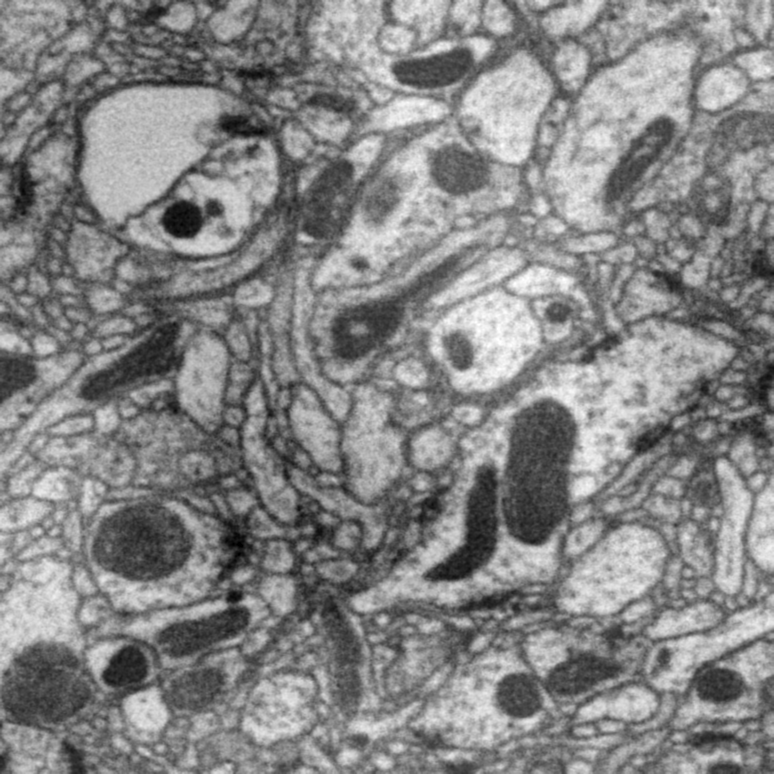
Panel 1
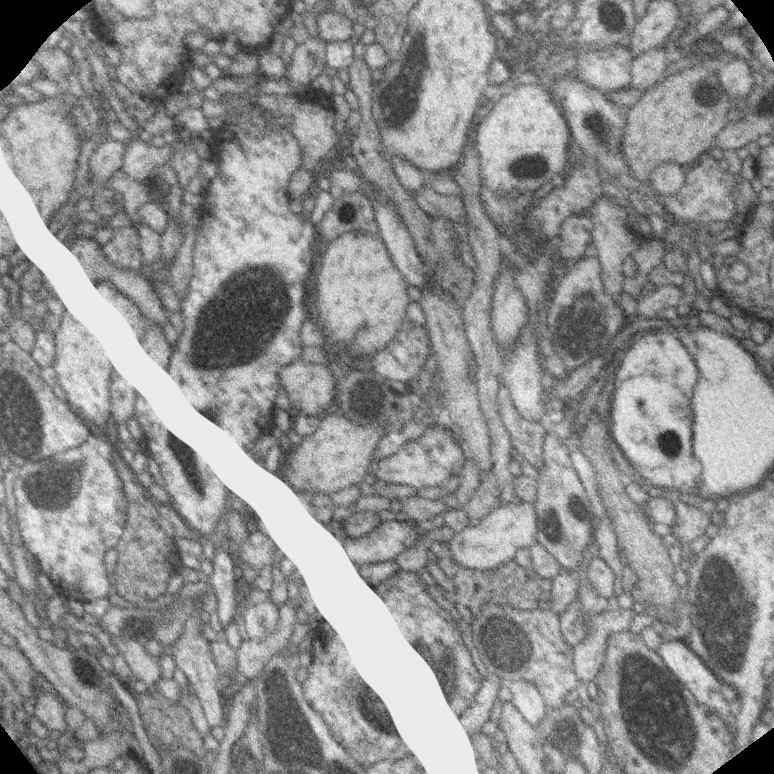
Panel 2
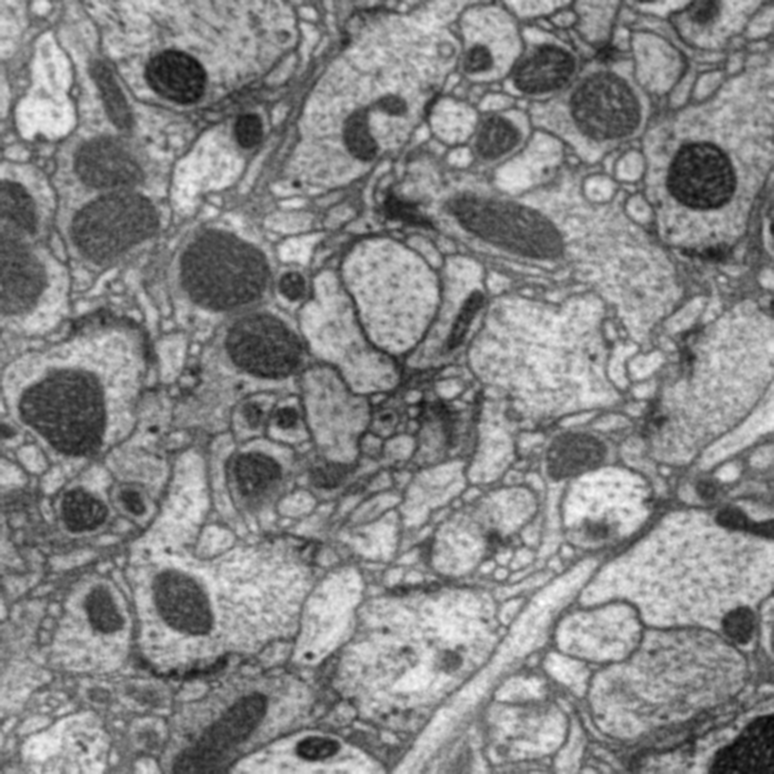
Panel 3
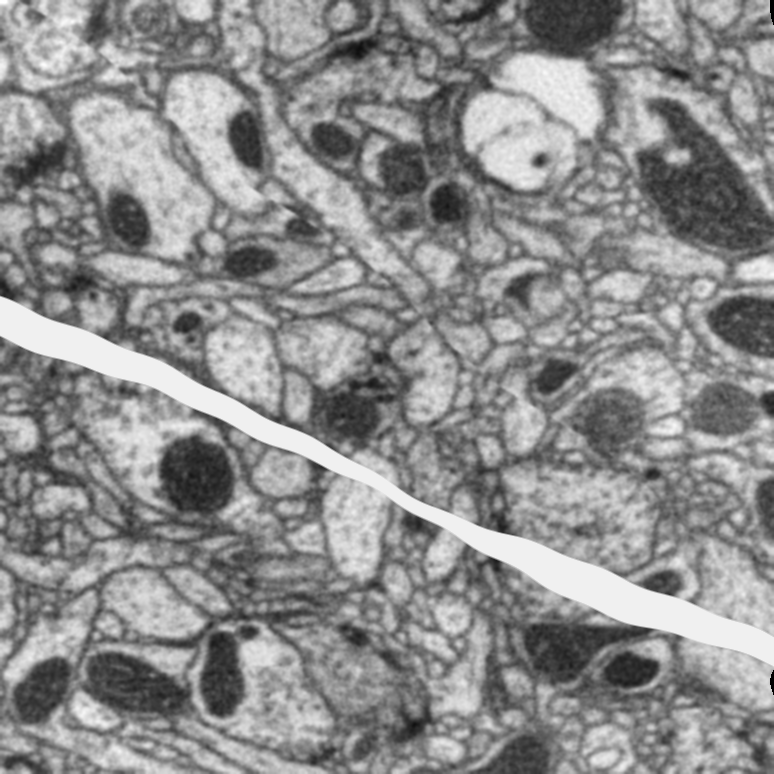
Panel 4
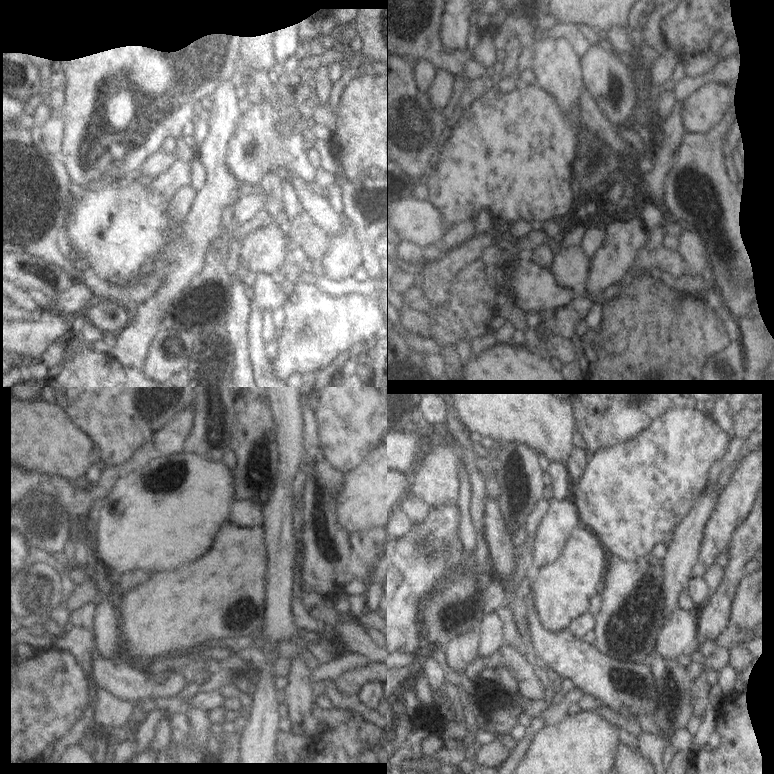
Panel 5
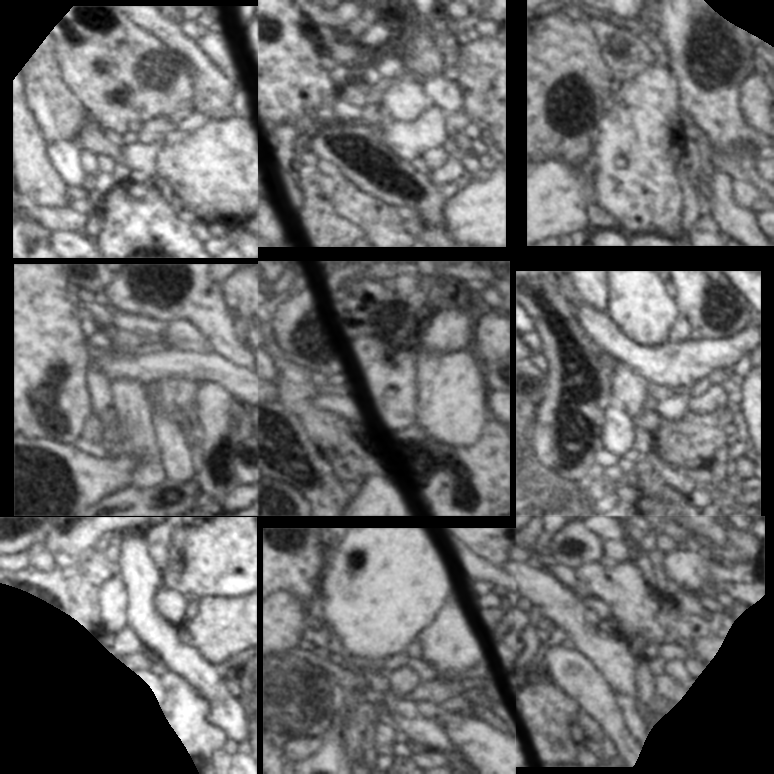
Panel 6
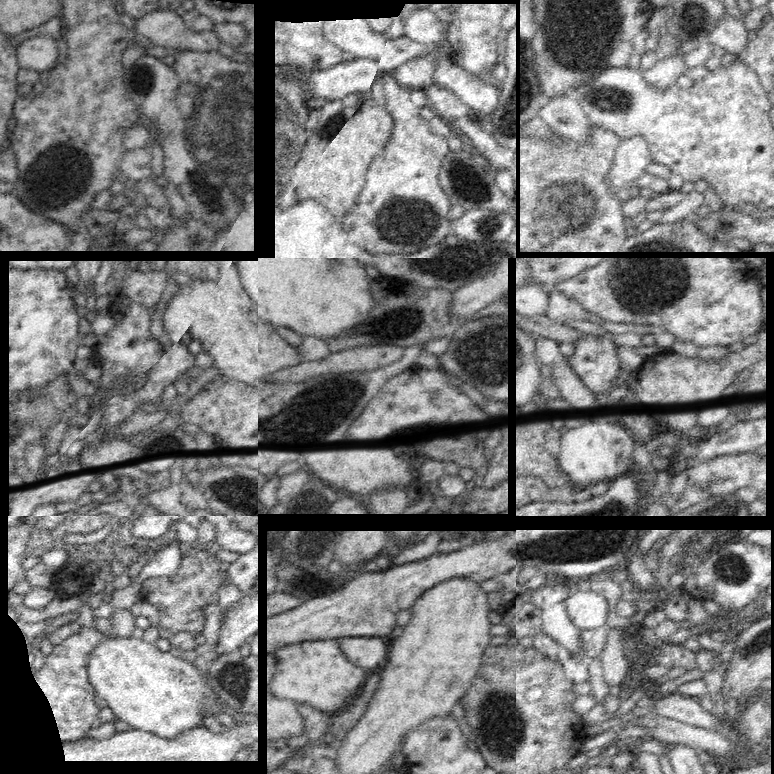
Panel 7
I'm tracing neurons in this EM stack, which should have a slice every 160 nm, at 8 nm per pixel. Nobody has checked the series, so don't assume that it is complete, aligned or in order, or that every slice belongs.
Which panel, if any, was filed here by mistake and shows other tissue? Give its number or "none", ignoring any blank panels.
3

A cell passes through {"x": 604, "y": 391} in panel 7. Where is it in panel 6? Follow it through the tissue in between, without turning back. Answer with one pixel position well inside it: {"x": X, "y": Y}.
{"x": 245, "y": 287}

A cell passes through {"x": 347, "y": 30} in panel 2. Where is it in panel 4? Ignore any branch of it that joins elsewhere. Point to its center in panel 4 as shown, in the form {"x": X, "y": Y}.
{"x": 7, "y": 222}

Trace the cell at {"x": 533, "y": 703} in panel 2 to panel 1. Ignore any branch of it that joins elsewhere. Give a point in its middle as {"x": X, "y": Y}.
{"x": 55, "y": 485}

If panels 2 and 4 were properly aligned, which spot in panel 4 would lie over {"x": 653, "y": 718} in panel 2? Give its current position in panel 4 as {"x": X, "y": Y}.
{"x": 755, "y": 324}

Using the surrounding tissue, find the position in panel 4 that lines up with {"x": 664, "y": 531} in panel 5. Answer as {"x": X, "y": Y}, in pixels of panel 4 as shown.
{"x": 212, "y": 710}

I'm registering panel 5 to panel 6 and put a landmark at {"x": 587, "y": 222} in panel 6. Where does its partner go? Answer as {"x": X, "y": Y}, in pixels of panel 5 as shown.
{"x": 573, "y": 474}

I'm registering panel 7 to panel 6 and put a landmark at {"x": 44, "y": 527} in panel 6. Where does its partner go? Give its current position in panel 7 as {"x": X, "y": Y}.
{"x": 528, "y": 25}

